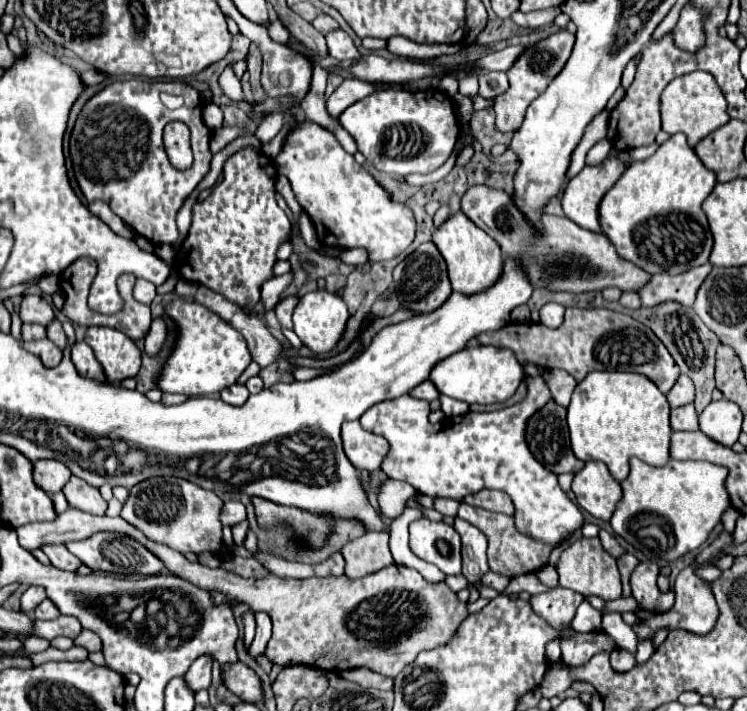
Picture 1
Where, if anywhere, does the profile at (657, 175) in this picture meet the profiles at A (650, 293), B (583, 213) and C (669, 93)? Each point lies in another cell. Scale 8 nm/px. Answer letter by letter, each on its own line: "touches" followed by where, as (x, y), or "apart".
A: touches (682, 272)
B: touches (602, 198)
C: touches (686, 138)

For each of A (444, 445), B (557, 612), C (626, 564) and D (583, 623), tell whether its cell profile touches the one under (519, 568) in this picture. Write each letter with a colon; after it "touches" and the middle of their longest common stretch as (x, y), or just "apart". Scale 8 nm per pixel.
A: touches (530, 537)
B: apart
C: apart
D: apart

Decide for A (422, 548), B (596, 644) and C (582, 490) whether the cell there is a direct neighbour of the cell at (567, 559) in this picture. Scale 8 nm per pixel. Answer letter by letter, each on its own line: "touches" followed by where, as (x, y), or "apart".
A: apart
B: apart
C: apart

